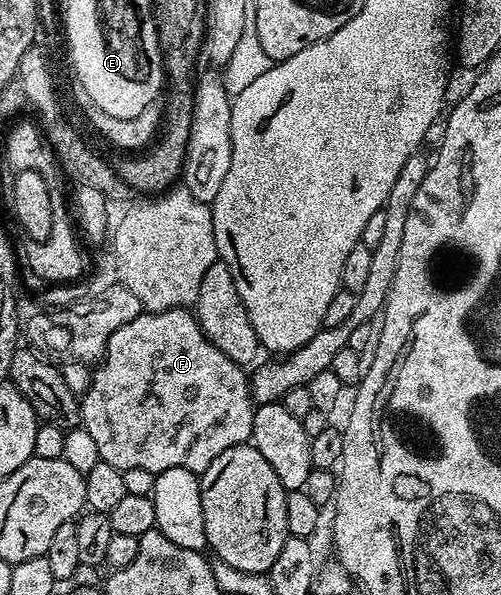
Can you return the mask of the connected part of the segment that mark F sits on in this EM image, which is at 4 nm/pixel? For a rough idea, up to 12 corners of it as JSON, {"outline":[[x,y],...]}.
{"outline":[[186,308],[108,338],[99,460],[200,474],[250,440],[250,376]]}

